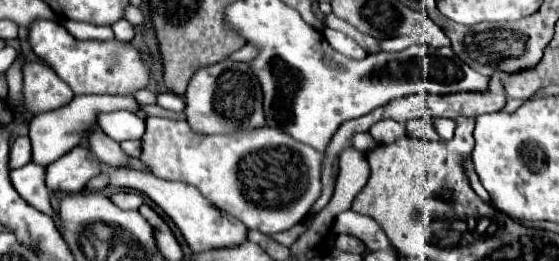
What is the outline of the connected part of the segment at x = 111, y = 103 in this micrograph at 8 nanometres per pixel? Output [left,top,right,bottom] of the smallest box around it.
[30,95,138,165]

